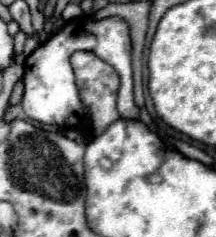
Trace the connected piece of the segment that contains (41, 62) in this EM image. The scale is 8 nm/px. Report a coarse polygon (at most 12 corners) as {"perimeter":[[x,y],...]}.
{"perimeter":[[68,21],[26,57],[24,113],[88,127],[70,57],[110,57],[118,113],[138,119],[128,25]]}

